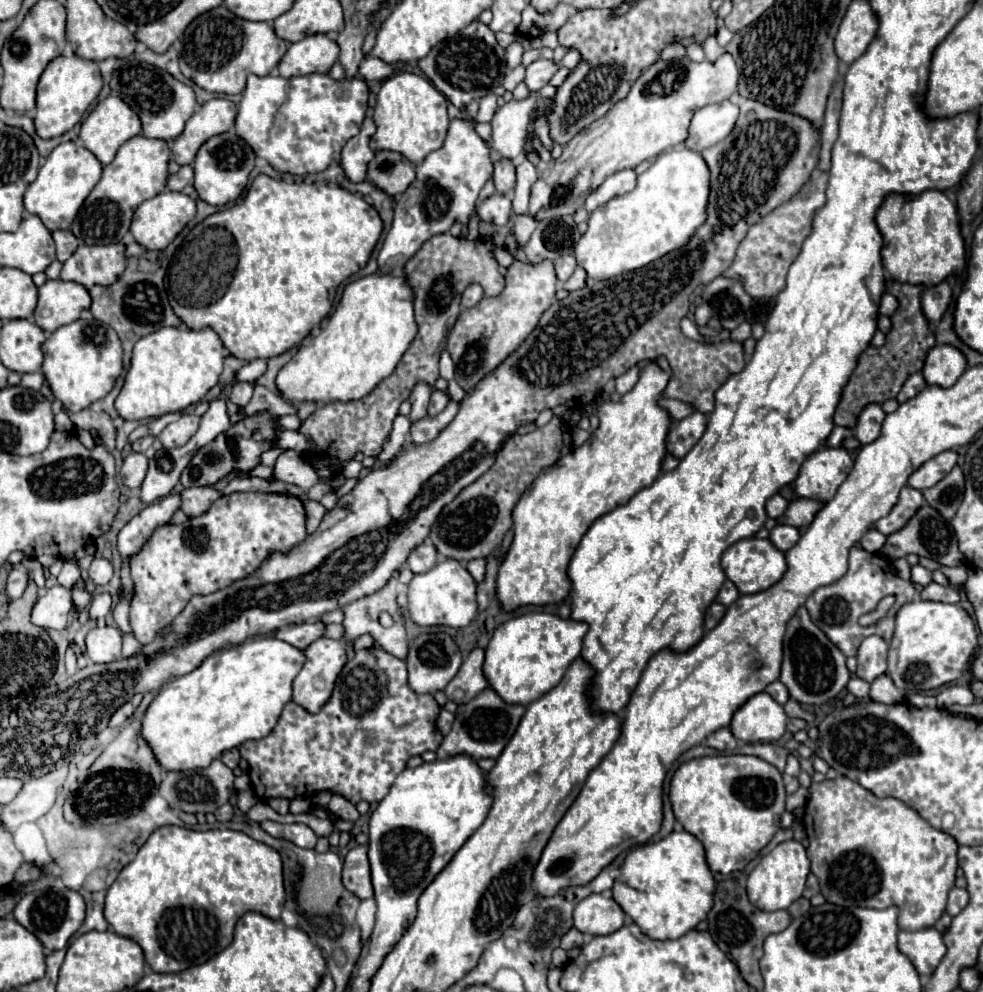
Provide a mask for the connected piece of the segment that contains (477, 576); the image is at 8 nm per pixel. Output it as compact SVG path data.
M480 558L480 560L470 560L470 562L468 562L468 566L466 566L466 568L468 568L468 572L472 574L472 578L474 578L476 582L480 582L480 580L484 578L484 570L486 570L486 568L484 568L484 564L486 564L486 562L484 562L484 558Z

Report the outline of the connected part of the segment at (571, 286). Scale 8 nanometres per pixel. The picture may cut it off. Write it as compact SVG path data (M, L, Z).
M576 268L574 274L562 284L562 288L568 290L568 292L572 292L572 290L580 290L580 288L584 288L584 286L586 286L586 272L584 272L582 268Z

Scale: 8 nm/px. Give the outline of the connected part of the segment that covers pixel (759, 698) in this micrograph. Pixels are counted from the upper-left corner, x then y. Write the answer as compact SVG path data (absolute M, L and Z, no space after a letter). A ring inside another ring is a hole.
M766 692L754 694L742 704L734 716L730 730L738 740L744 742L774 742L786 732L784 708L772 700Z

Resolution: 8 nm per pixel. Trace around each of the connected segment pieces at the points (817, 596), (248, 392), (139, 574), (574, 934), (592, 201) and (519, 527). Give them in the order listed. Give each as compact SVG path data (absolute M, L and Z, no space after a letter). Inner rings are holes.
M852 548L850 550L850 560L848 560L848 572L846 576L842 576L838 582L830 584L830 586L822 586L818 588L808 600L806 600L806 608L812 616L812 622L824 630L824 634L832 640L832 644L836 644L844 656L856 656L860 642L866 636L882 636L886 642L892 640L894 634L894 616L898 612L898 608L906 602L916 600L916 590L914 590L914 582L912 580L902 580L896 574L892 574L890 570L890 560L886 560L880 554L870 554L864 552L862 548ZM884 596L894 596L896 602L894 606L888 610L888 614L870 628L864 628L858 624L858 618L870 610L876 608L876 604L884 598Z
M238 382L238 384L232 388L230 402L234 402L234 404L240 406L240 408L244 408L244 406L250 402L250 398L252 398L252 390L254 390L252 384L248 384L248 382Z
M234 492L220 496L200 518L186 524L158 526L132 558L134 596L130 624L140 644L150 644L184 610L194 594L218 592L254 574L260 564L280 552L288 554L306 540L306 510L302 500L282 494Z
M570 928L564 936L562 936L562 940L560 940L560 946L564 948L564 950L570 950L570 948L574 948L574 946L582 946L584 944L584 934L582 932L578 932L576 928Z
M620 170L616 174L612 174L610 178L604 180L604 184L600 184L584 202L584 208L588 212L596 210L600 204L608 202L610 198L616 198L616 196L624 196L628 192L632 192L636 188L636 180L638 180L638 174L634 170Z
M650 362L640 372L638 384L622 396L622 402L603 402L598 406L600 426L590 440L554 466L544 468L522 494L512 512L514 540L500 562L496 580L496 598L504 612L566 600L570 592L566 568L590 524L612 508L624 506L640 488L646 488L660 476L670 416L658 408L656 400L666 382L668 374Z

